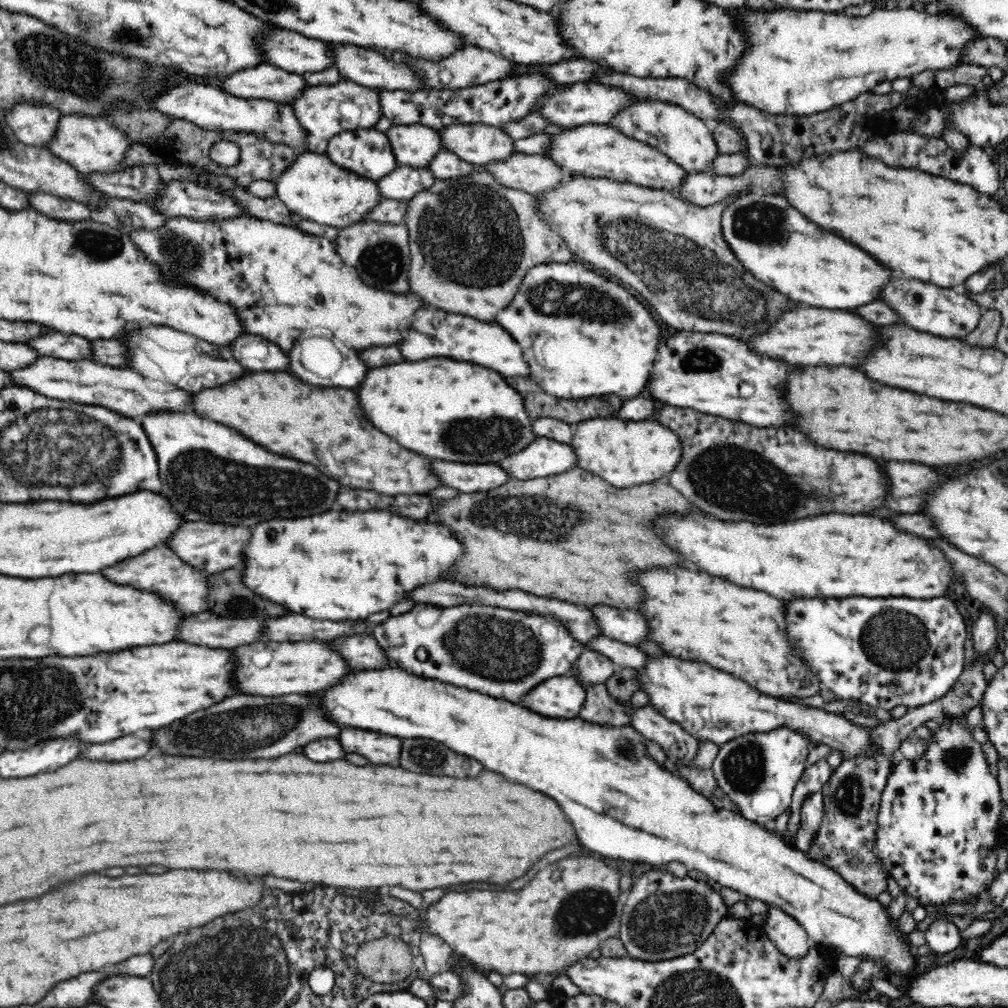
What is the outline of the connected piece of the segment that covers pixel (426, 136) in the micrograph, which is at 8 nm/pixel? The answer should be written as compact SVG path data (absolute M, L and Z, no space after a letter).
M424 124L394 126L386 132L396 162L410 168L430 168L438 152L446 152L440 130L434 130Z

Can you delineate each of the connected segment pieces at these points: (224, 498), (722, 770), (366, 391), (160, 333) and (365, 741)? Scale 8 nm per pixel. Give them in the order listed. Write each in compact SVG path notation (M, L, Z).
M158 412L148 414L142 420L142 428L146 430L160 464L160 480L162 494L178 508L184 510L182 516L188 522L224 522L224 524L258 524L268 520L296 520L308 518L316 514L330 512L334 508L336 496L340 492L340 484L330 476L322 474L316 466L304 464L300 460L290 460L280 454L268 452L260 444L242 436L238 430L220 424L216 420L208 420L194 414L170 414Z
M778 728L772 732L744 734L720 746L714 760L714 776L720 792L724 792L736 806L736 812L758 824L760 828L772 828L780 814L786 814L792 806L794 788L808 768L806 756L810 754L810 742L806 734L798 734L790 728Z
M430 358L418 362L402 362L390 368L374 368L368 372L368 378L360 388L360 400L376 428L394 436L404 448L416 450L436 460L500 466L504 458L524 452L536 438L540 438L532 428L534 418L528 416L522 394L514 390L498 372L470 362Z
M136 326L134 332L128 330L124 334L124 344L128 346L132 356L128 364L132 370L140 372L144 378L160 380L164 384L176 384L178 388L192 394L198 394L206 388L218 388L238 382L250 372L240 360L236 360L230 346L212 346L196 336L176 332L168 326Z
M344 728L340 734L340 742L346 748L346 752L356 752L364 758L368 758L374 764L394 764L400 760L402 752L402 740L396 736L386 736L372 730L362 728Z

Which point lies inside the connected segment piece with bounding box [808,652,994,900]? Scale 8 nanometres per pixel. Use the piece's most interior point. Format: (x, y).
(846, 841)

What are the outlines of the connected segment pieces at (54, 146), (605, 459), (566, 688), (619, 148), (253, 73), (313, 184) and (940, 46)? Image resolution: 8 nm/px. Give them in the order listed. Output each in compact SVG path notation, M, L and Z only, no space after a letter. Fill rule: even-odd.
M62 116L60 118L60 128L50 142L48 150L62 158L64 162L76 166L82 176L92 176L92 174L120 174L126 172L130 166L126 166L126 154L130 150L132 140L128 134L124 134L120 128L112 126L108 120L102 118L88 118L88 116Z
M656 418L644 422L622 420L574 420L574 440L570 446L578 454L578 466L600 478L614 488L632 488L638 484L652 484L664 476L670 476L680 464L684 448L676 432L662 426Z
M556 676L538 684L522 698L522 706L538 712L546 718L572 720L580 716L586 702L586 688L582 688L576 676Z
M586 124L578 128L566 128L562 136L558 138L554 136L552 160L560 164L566 172L574 172L584 178L610 178L624 184L628 182L644 188L664 190L678 198L682 198L680 192L688 176L670 156L662 154L658 148L634 140L624 132L606 124Z
M262 64L260 68L238 72L222 82L224 82L222 90L230 92L232 96L268 100L286 106L294 106L296 100L306 94L306 88L310 88L304 76L290 74L272 64Z
M304 152L296 156L284 176L276 180L276 194L292 212L304 220L312 220L316 224L338 230L362 222L378 204L382 204L382 200L386 200L376 180L342 170L328 156L316 152Z
M896 8L896 10L874 10L870 16L854 18L850 14L836 12L800 12L800 10L776 10L770 14L742 10L744 24L750 26L750 38L754 48L748 52L744 64L738 66L732 78L732 92L738 104L748 104L762 112L786 112L786 114L814 114L826 112L834 106L850 102L880 82L894 82L898 78L908 78L920 72L940 72L954 70L964 64L964 54L968 46L982 40L984 36L970 26L962 16L944 16L936 10L922 8Z

